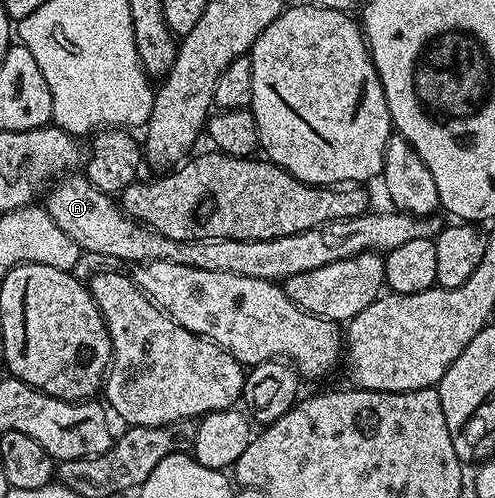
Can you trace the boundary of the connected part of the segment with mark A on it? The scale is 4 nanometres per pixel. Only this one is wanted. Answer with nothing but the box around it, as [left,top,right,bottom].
[43,172,443,282]

